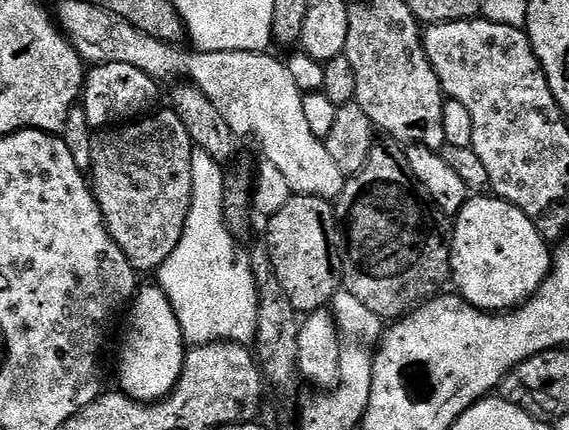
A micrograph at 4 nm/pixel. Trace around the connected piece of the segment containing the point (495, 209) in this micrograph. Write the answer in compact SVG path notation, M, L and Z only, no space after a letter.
M475 194L468 199L467 205L454 217L453 235L451 238L451 280L453 284L459 287L456 288L458 295L470 302L474 308L479 308L482 312L490 312L492 314L518 308L519 305L524 304L526 300L531 299L531 297L535 295L535 291L547 281L547 275L551 273L552 267L553 252L549 247L548 241L544 240L543 235L535 229L531 219L529 219L522 210L517 206L513 206L507 200L500 200L499 197L494 194Z

